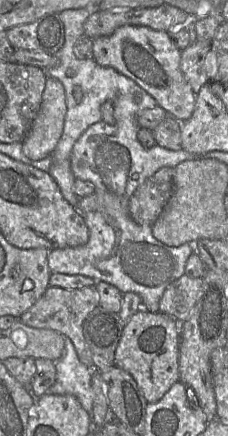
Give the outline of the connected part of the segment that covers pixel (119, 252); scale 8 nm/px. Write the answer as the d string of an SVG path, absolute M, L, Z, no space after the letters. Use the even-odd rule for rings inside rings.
M110 70L111 72L104 72L104 73L99 73L100 76L103 74L109 74L109 75L104 75L104 76L108 76L108 79L112 79L112 81L108 81L108 85L109 82L114 82L114 86L113 86L113 92L114 95L116 95L117 98L114 99L114 103L116 103L117 106L113 107L113 116L114 116L114 120L115 123L114 124L109 124L104 122L103 120L92 124L91 126L89 126L84 132L83 134L78 138L78 140L75 142L73 148L72 148L72 152L71 152L71 169L72 172L75 176L76 179L81 179L84 181L90 181L94 184L95 186L95 194L98 197L98 202L99 202L99 206L98 209L94 212L90 212L87 214L82 214L84 216L86 225L88 227L89 230L89 239L87 241L86 244L82 245L82 246L78 246L78 247L68 247L68 248L63 248L63 249L54 249L49 251L49 255L48 255L48 267L51 271L51 273L60 273L60 274L66 274L66 275L83 275L86 277L90 277L96 281L103 281L106 283L109 283L113 286L115 286L116 288L119 289L119 291L123 294L128 293L128 292L134 292L136 294L138 294L141 299L142 299L142 309L145 309L149 312L159 312L159 302L160 299L164 293L164 291L166 290L166 288L176 279L180 278L184 272L185 272L185 264L187 259L189 258L189 256L194 253L193 250L191 249L190 245L188 243L182 244L180 246L177 247L169 247L163 243L161 243L160 241L158 241L152 234L152 226L148 226L148 225L139 225L137 224L130 216L129 213L129 200L131 198L131 196L133 195L133 193L136 191L136 189L151 175L153 175L156 171L158 171L160 168L162 167L170 167L170 168L174 168L176 167L179 163L185 161L185 160L190 160L190 159L194 159L194 158L198 158L199 156L194 155L190 152L187 152L183 149L179 150L179 151L174 151L174 150L170 150L170 149L166 149L164 147L161 147L158 144L155 144L153 147L151 148L144 148L141 143L138 140L138 135L137 135L137 131L139 129L139 124L137 121L137 117L138 114L145 110L145 109L153 109L155 107L158 106L156 100L150 96L144 89L142 89L137 83L135 83L133 80L131 80L130 78L126 77L125 75L121 74L120 72L118 72L117 70ZM135 96L139 96L140 97L140 102L136 103L134 101ZM80 160L84 160L86 161L86 167L80 167L79 165L79 161Z

